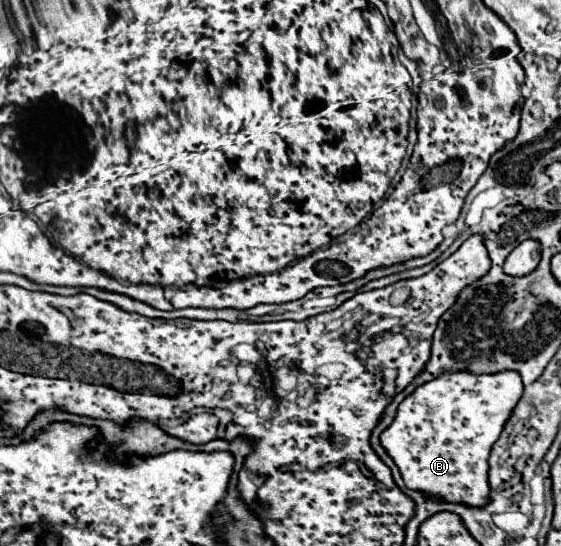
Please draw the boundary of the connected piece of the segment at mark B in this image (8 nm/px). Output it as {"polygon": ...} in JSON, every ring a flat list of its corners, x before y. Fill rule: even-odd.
{"polygon":[[505,369,487,375,475,375,471,371,443,371,435,379,419,385,409,397,405,397,399,403,393,423,381,433,379,439,387,455,399,467,403,481,409,489,419,489,425,495,441,497,445,501,481,507,489,497,487,457,491,445,501,435,521,395,523,395,523,381,517,371]]}

